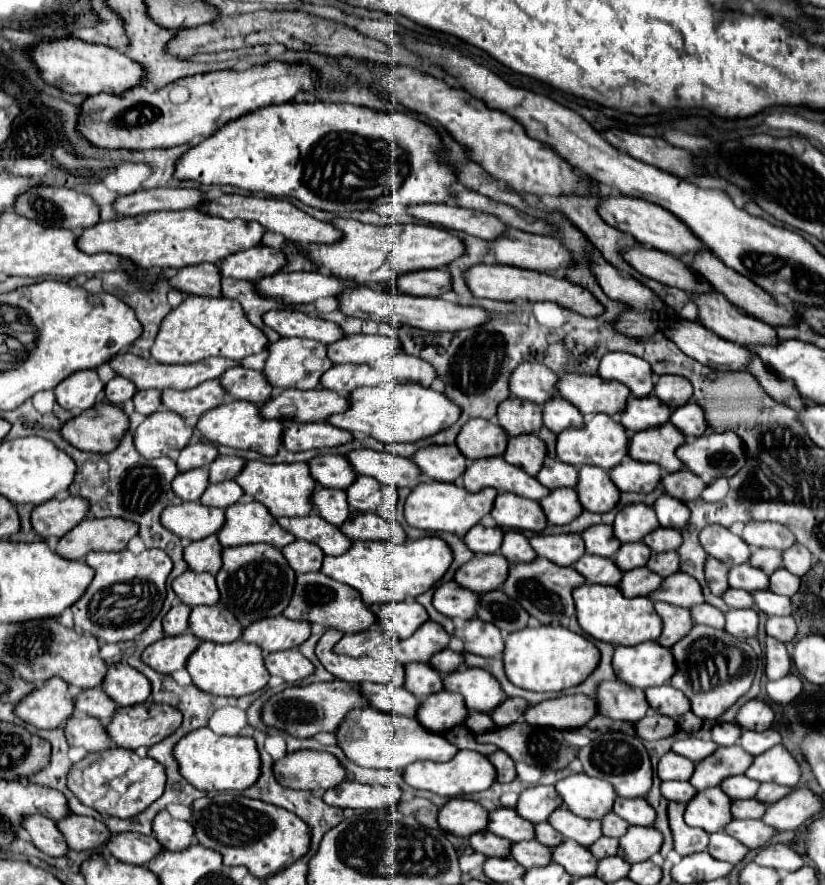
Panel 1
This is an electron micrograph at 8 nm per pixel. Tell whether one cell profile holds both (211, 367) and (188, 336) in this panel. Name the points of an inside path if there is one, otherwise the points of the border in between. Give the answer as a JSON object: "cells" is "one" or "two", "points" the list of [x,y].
{"cells":"two","points":[[151,358],[153,361],[169,365],[188,365],[203,361],[204,358],[209,357],[222,357],[227,358],[229,361],[239,362]]}

